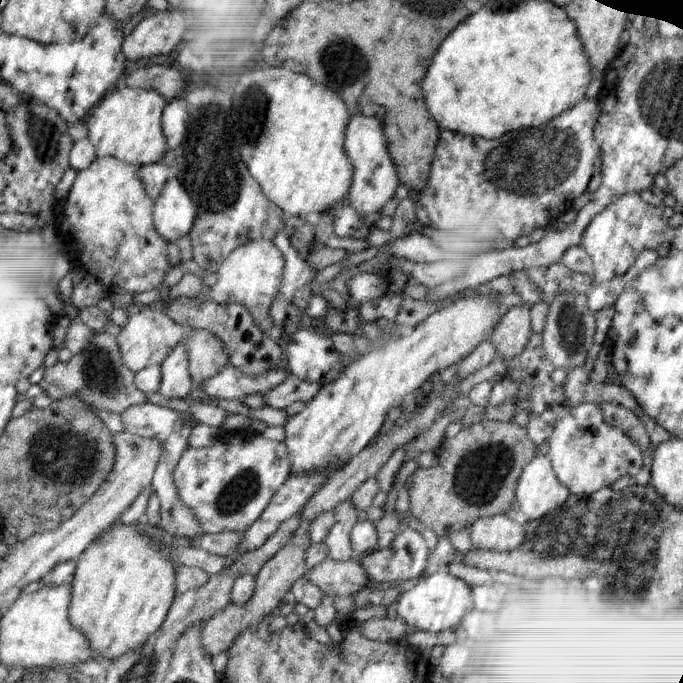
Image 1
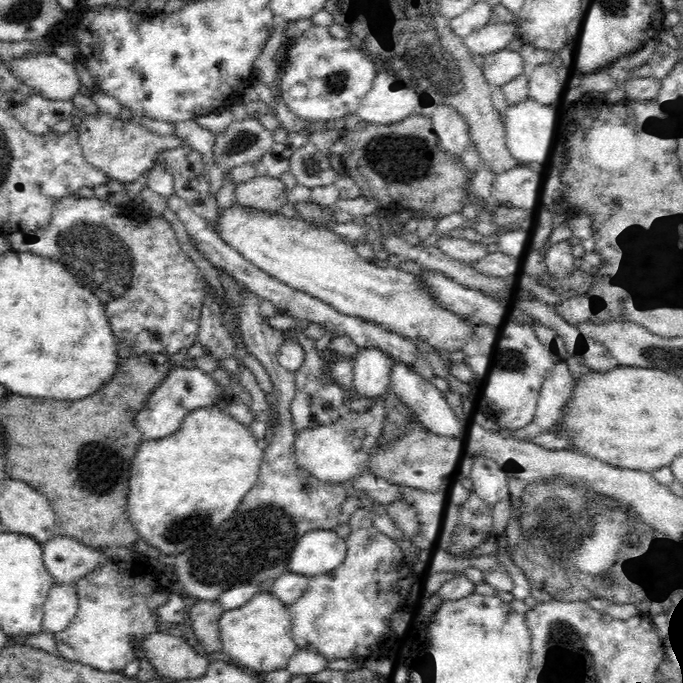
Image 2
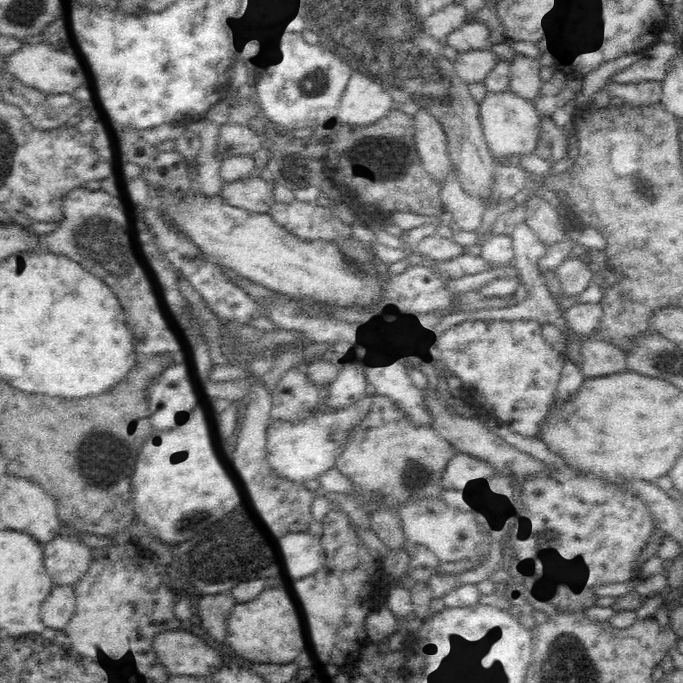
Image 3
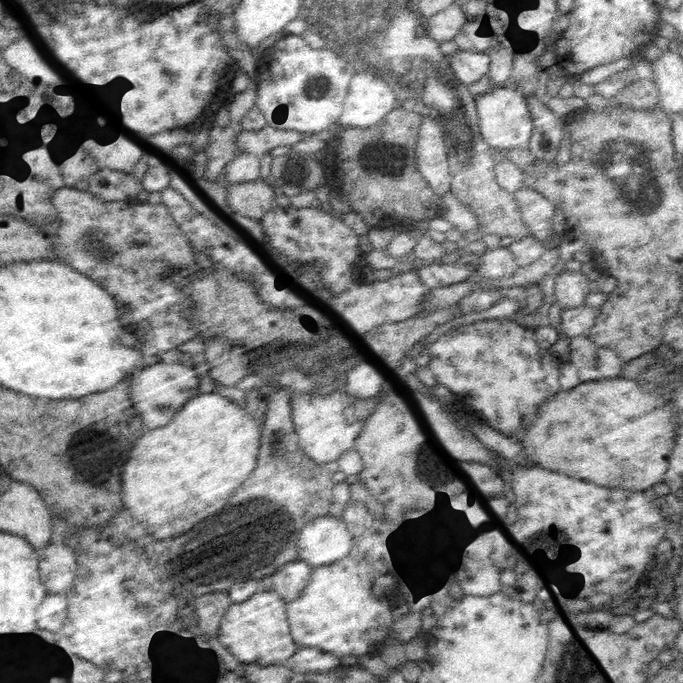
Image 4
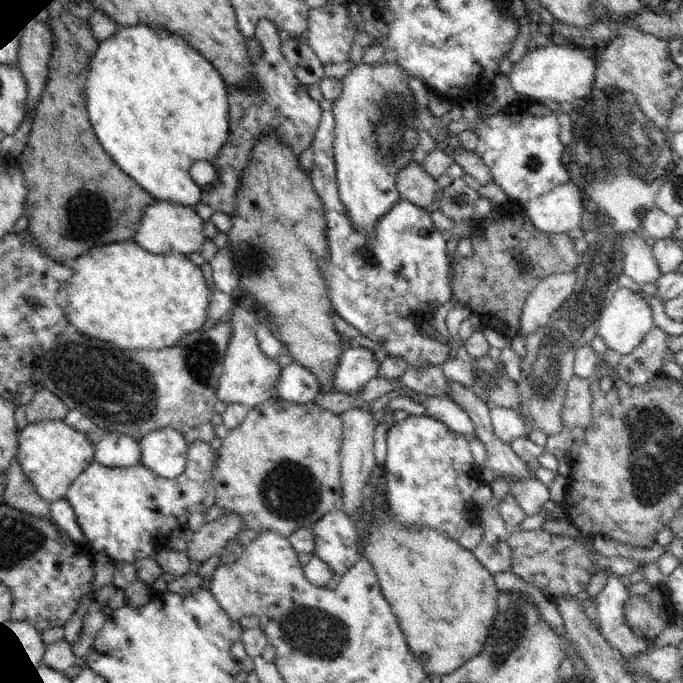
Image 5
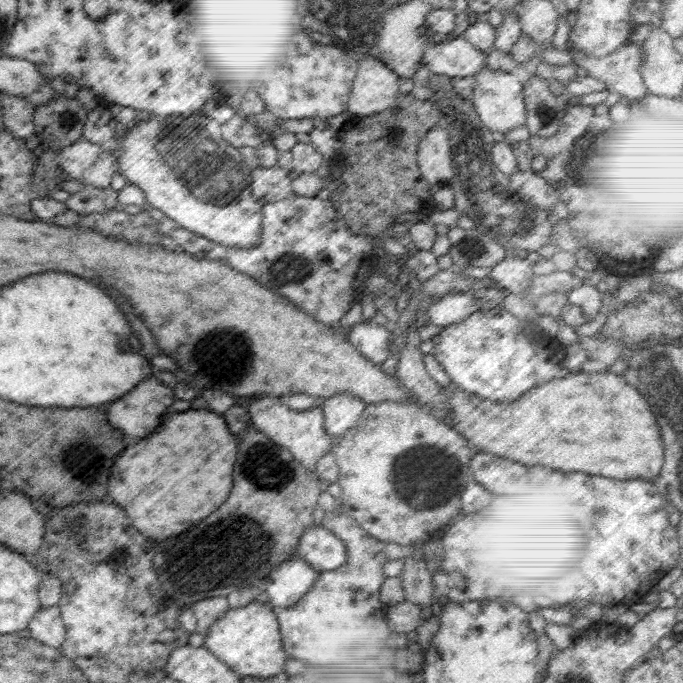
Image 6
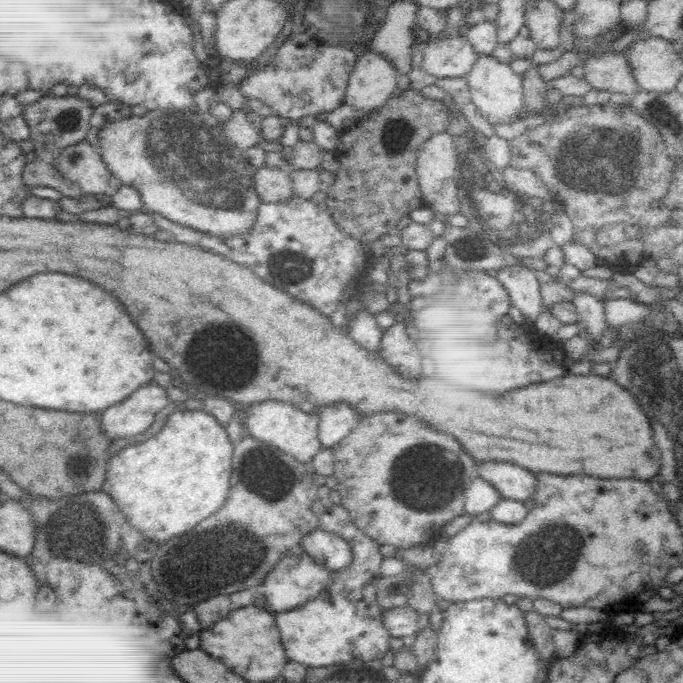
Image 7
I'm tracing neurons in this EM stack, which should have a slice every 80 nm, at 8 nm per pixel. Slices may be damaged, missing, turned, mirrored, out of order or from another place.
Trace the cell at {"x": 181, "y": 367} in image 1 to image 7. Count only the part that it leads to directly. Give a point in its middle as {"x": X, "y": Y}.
{"x": 515, "y": 484}

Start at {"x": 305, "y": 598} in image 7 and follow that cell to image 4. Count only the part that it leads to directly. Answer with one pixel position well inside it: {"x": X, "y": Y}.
{"x": 289, "y": 582}

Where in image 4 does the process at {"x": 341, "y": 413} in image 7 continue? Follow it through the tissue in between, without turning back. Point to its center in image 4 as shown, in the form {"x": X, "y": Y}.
{"x": 365, "y": 382}

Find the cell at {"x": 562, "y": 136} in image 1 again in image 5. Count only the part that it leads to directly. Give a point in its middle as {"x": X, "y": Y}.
{"x": 283, "y": 104}

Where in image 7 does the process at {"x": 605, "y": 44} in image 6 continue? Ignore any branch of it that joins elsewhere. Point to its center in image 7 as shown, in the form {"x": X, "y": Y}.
{"x": 597, "y": 12}

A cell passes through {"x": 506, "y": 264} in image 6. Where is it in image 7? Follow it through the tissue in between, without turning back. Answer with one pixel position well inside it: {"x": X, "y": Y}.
{"x": 523, "y": 287}

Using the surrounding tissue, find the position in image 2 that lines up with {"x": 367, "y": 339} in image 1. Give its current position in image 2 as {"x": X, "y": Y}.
{"x": 331, "y": 321}

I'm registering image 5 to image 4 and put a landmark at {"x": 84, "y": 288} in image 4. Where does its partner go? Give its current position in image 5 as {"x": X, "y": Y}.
{"x": 215, "y": 107}

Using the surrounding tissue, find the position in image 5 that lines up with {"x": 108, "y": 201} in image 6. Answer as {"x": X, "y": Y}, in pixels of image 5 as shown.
{"x": 305, "y": 72}

